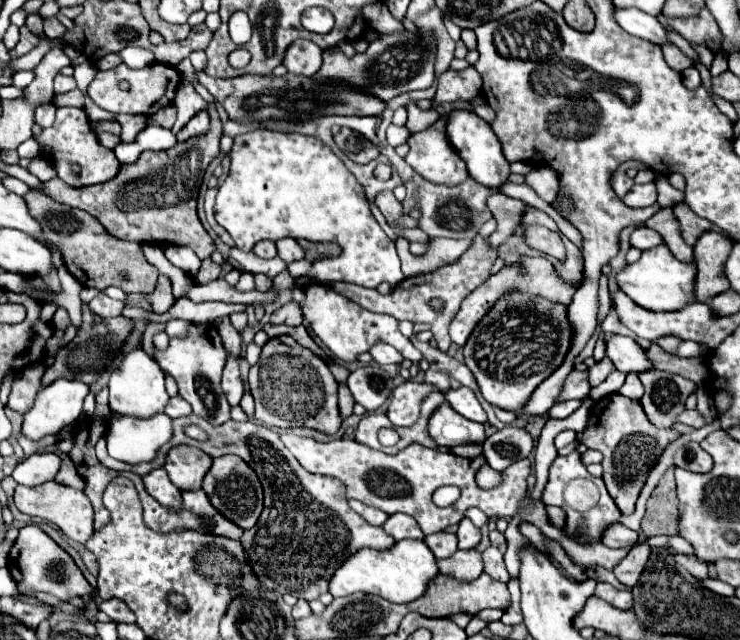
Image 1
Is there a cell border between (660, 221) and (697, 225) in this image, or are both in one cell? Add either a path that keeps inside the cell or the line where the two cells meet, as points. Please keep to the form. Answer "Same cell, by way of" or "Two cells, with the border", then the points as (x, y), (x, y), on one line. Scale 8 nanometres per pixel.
Two cells, with the border (673, 208), (674, 215), (678, 218), (678, 221), (680, 222), (680, 231), (682, 237), (684, 238), (684, 241), (686, 241), (688, 245), (693, 246)

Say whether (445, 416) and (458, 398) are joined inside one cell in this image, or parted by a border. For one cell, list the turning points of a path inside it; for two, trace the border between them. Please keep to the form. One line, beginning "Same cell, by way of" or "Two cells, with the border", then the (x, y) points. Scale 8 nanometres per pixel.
Two cells, with the border (449, 404), (450, 407), (452, 407), (454, 411), (457, 411), (460, 415), (462, 415), (463, 418), (484, 424)

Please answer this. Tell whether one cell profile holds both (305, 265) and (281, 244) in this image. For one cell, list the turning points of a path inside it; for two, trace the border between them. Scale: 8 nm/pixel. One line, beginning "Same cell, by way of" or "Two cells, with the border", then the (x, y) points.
Two cells, with the border (287, 266), (290, 263), (305, 259)

